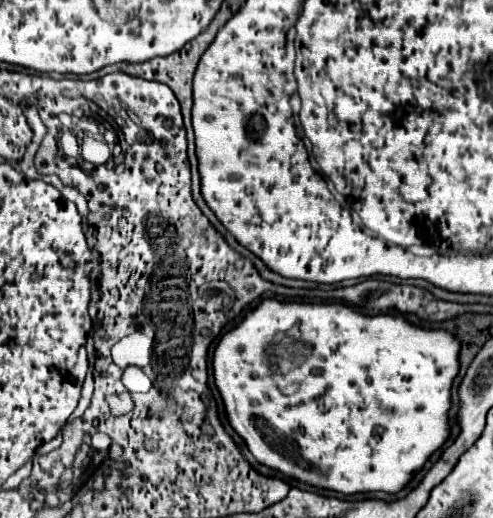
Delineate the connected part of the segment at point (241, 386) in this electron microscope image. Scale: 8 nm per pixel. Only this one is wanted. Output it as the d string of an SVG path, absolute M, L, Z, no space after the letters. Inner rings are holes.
M275 297L263 298L262 304L258 308L254 308L252 312L248 312L246 316L248 316L246 324L240 322L224 335L224 340L220 340L220 344L216 346L216 352L214 352L212 366L214 366L216 386L224 398L228 420L232 424L232 428L246 440L248 450L252 452L252 456L258 462L262 462L290 478L308 482L318 488L336 490L346 496L358 494L358 492L390 492L390 494L394 494L394 492L402 490L408 484L408 480L412 478L412 474L424 466L424 462L430 458L430 454L446 442L450 386L452 386L454 376L458 374L458 350L460 350L460 342L452 334L448 334L444 330L422 330L418 326L408 324L400 316L364 316L364 314L354 312L346 304L296 304L295 301L286 301L286 304L282 304ZM292 330L296 330L300 334L300 338L312 347L303 350L306 360L300 364L300 367L285 374L272 374L268 348L276 342L278 334L284 334L284 338L288 340ZM292 384L296 384L298 390L296 392L290 390L290 394L282 394L282 390Z

